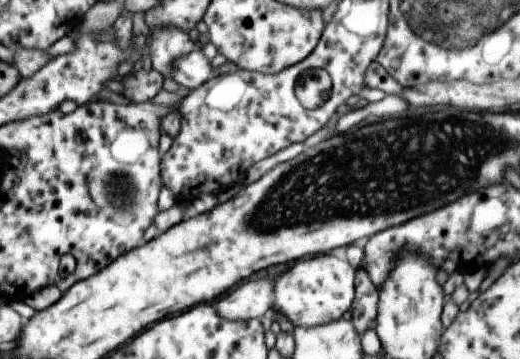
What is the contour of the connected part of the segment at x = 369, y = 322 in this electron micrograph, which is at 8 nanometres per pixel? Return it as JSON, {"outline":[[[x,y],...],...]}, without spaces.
{"outline":[[[359,266],[355,267],[354,298],[350,306],[350,322],[354,332],[362,336],[367,328],[375,329],[378,294],[370,279]]]}

